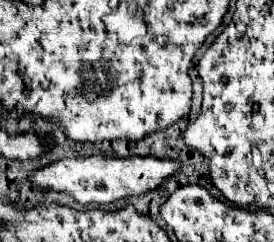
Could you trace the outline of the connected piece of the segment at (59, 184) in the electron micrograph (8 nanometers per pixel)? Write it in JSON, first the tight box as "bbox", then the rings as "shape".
{"bbox":[31,156,181,206],"shape":[[[89,156],[89,158],[67,158],[45,168],[39,168],[31,176],[31,184],[47,186],[57,192],[71,194],[79,204],[103,206],[119,198],[139,196],[151,190],[157,190],[161,182],[177,174],[181,162],[177,160],[159,160],[155,156],[127,156],[127,158],[109,158],[109,156]]]}

